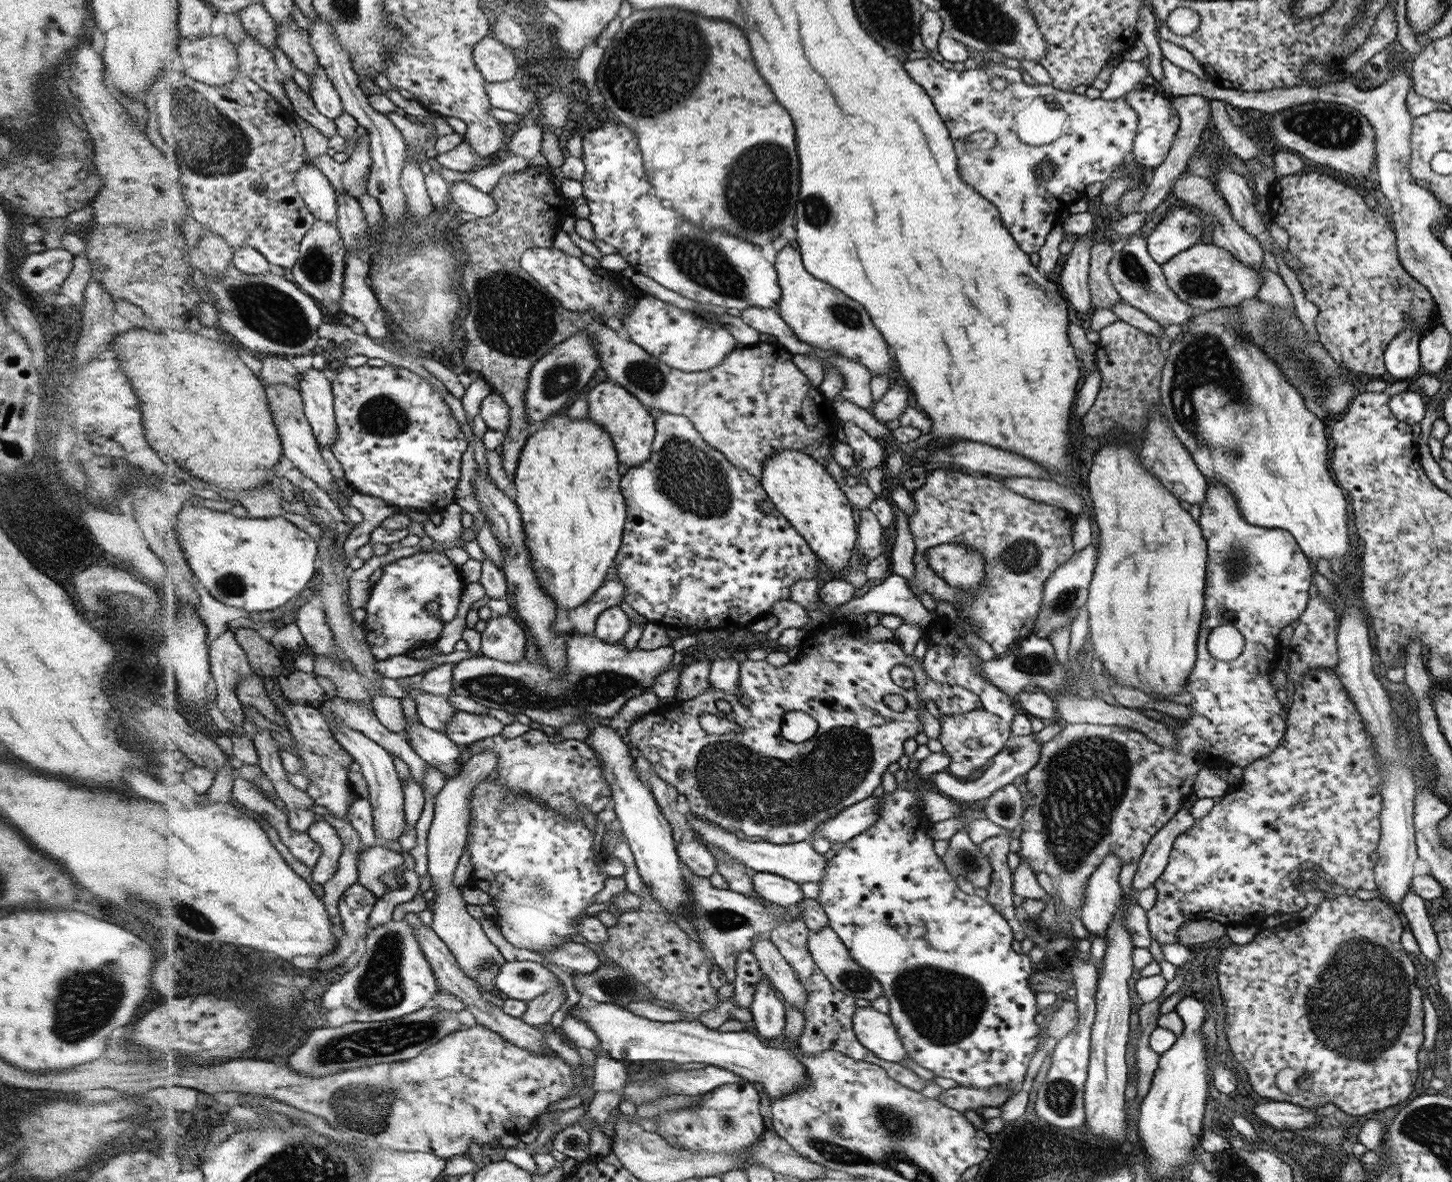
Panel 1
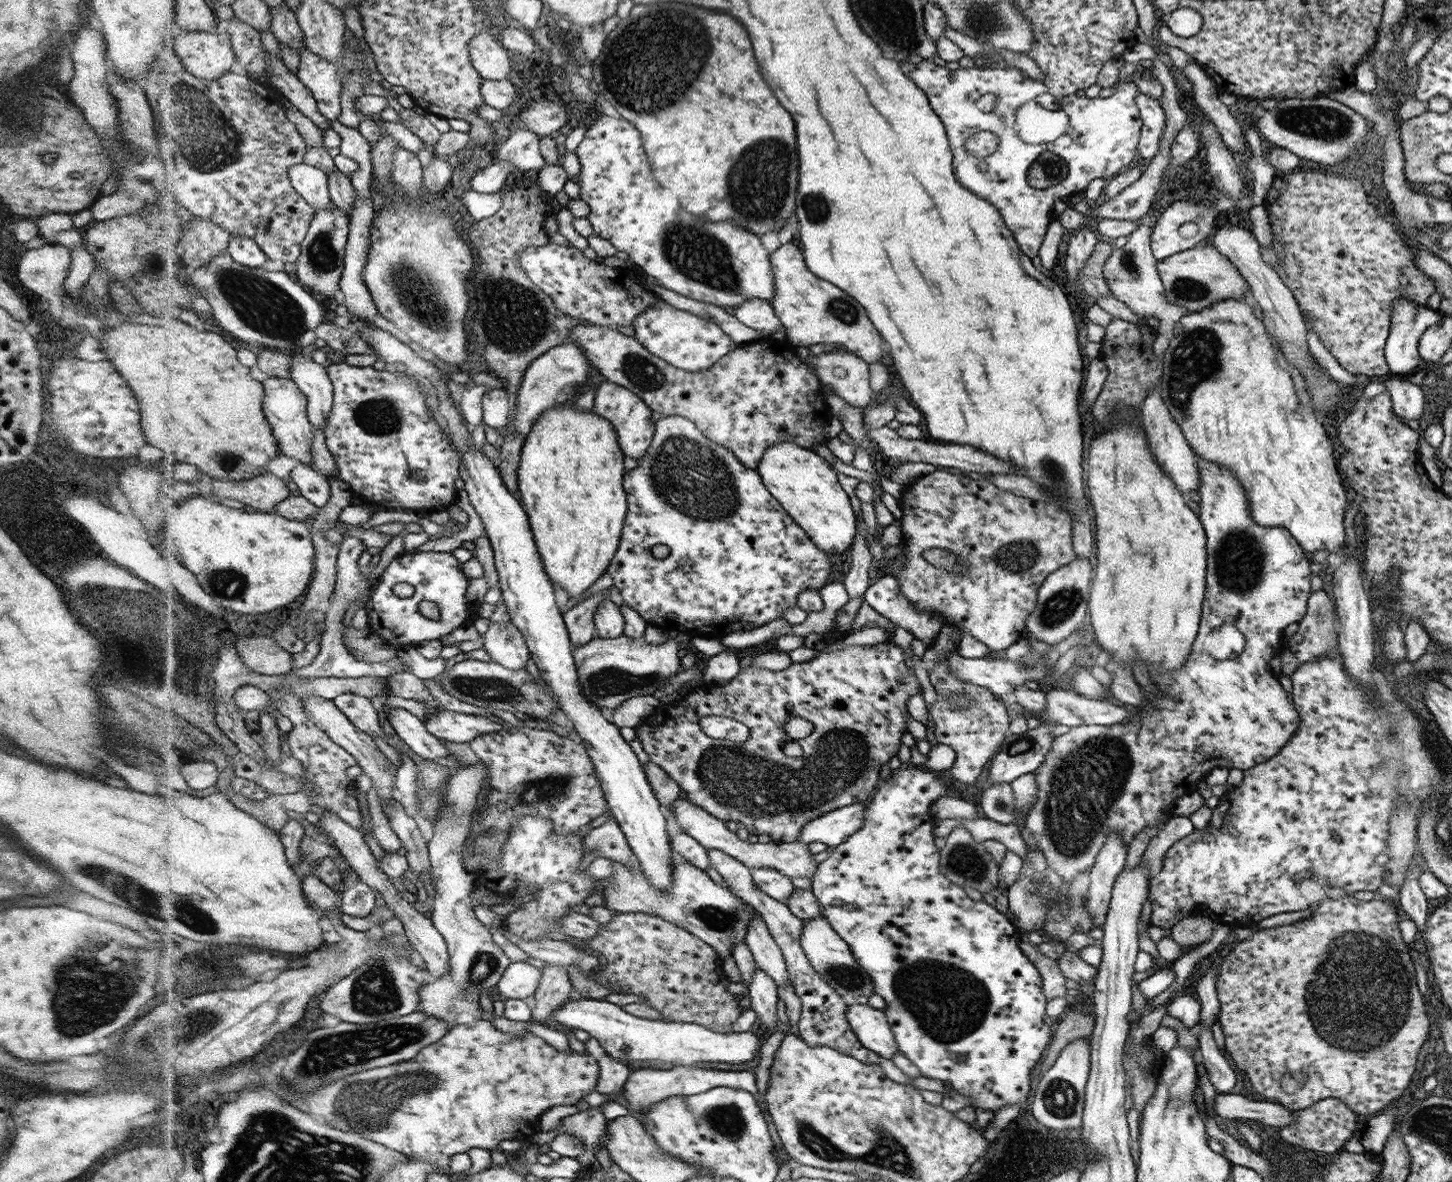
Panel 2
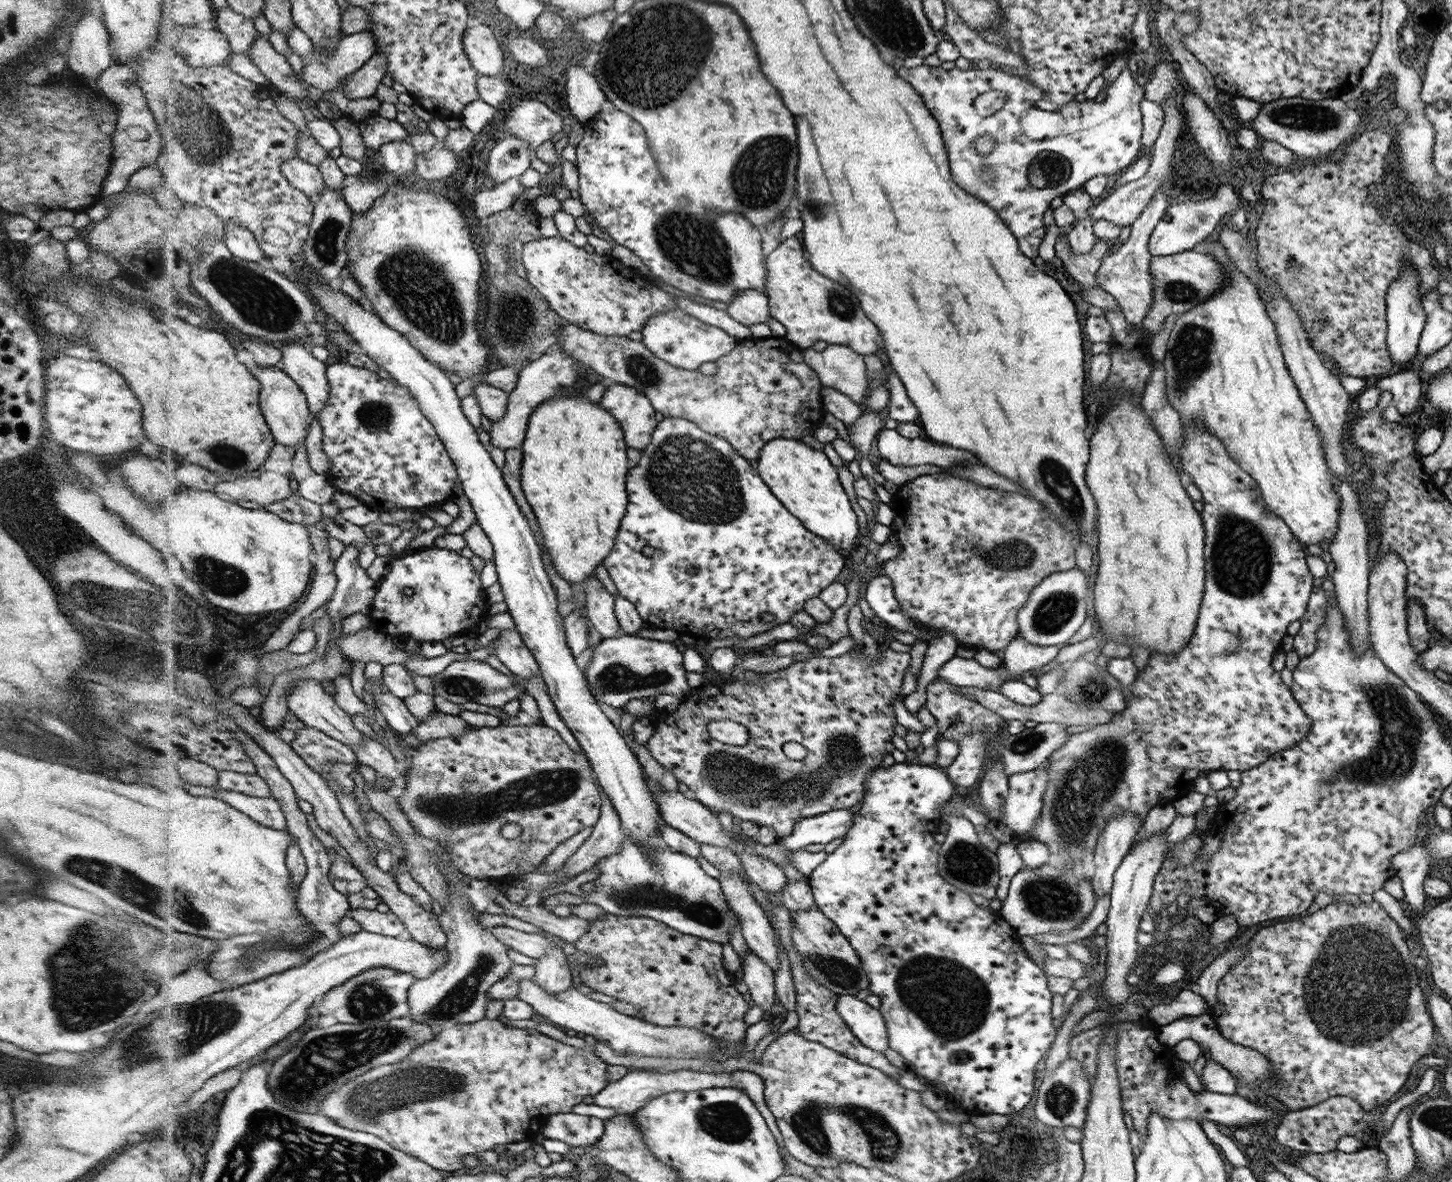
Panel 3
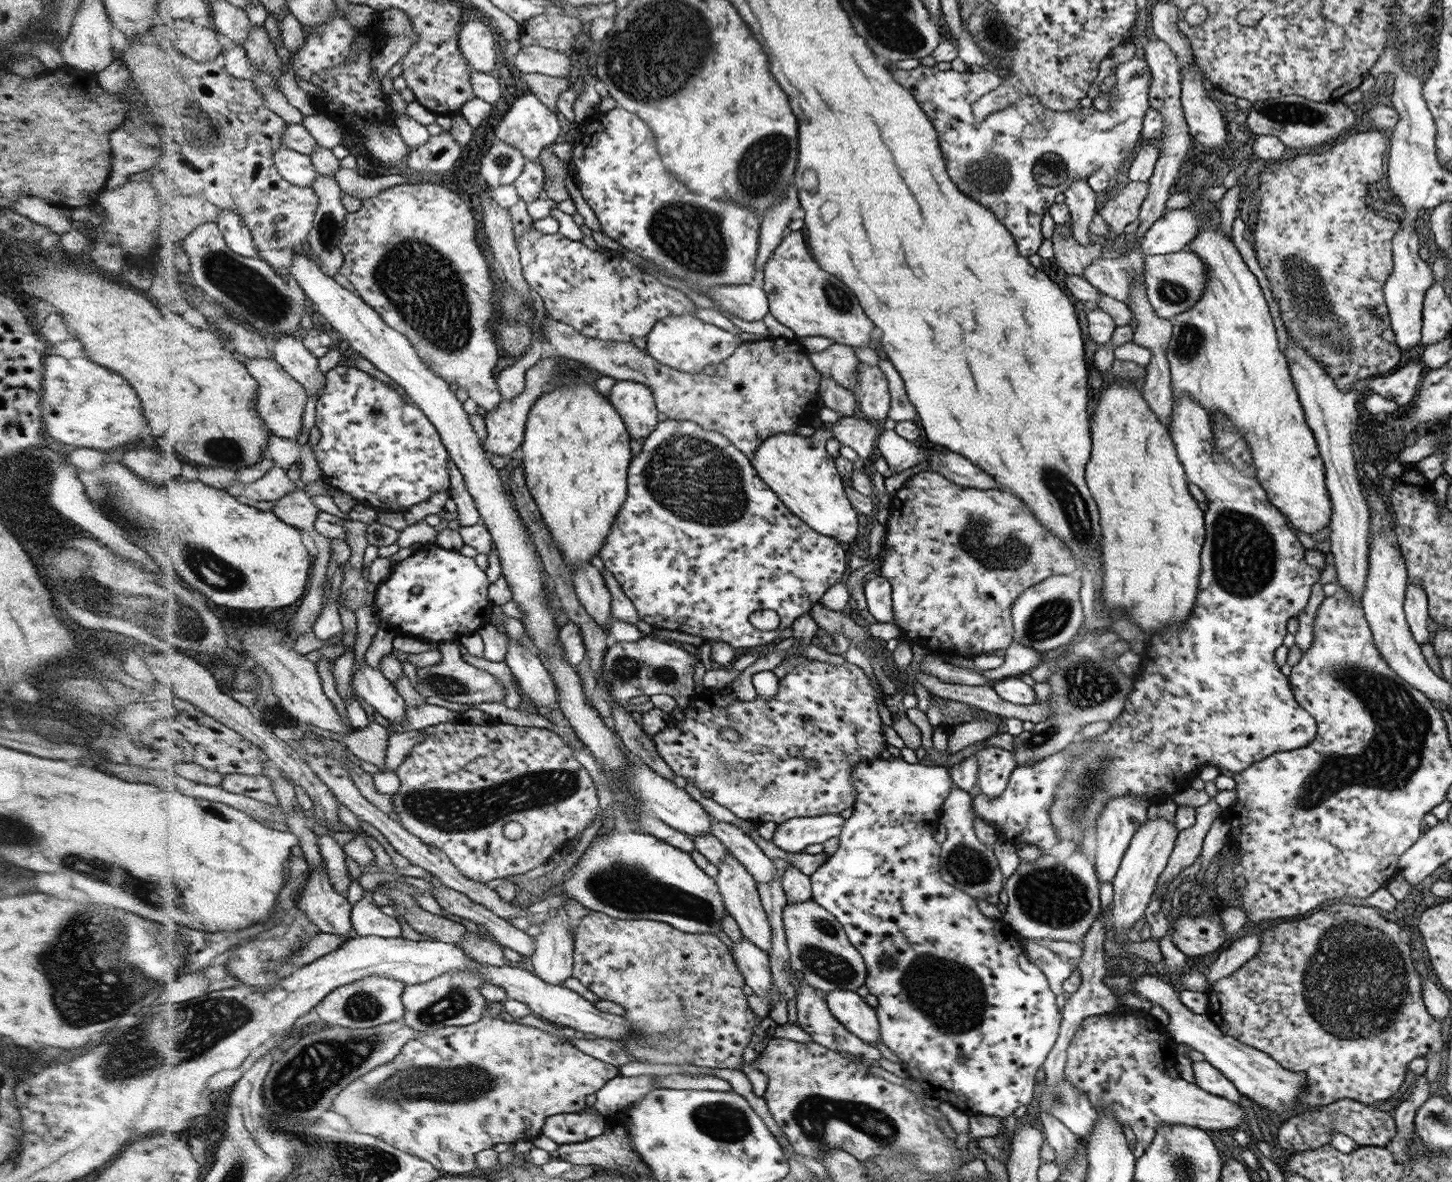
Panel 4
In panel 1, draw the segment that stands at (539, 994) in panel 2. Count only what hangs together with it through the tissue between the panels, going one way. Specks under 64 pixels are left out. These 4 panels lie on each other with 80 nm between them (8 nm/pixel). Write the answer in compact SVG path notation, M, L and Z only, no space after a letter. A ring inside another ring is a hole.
M558 987L550 989L547 993L540 994L527 1003L526 1012L521 1016L526 1024L538 1027L539 1024L549 1022L552 1014L560 1010L560 1006L566 1000L566 989Z

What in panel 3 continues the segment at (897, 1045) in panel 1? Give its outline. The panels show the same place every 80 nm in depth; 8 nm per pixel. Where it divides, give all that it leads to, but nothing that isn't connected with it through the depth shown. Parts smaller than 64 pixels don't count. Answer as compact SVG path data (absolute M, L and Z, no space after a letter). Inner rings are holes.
M851 994L837 995L835 1009L864 1046L883 1053L890 1048L886 1019L878 1009Z

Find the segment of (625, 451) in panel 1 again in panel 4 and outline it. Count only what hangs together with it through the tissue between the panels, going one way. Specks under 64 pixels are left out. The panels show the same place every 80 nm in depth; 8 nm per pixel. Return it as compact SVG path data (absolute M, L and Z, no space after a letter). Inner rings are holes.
M615 381L608 398L619 411L633 439L644 442L658 424L655 395L639 382Z

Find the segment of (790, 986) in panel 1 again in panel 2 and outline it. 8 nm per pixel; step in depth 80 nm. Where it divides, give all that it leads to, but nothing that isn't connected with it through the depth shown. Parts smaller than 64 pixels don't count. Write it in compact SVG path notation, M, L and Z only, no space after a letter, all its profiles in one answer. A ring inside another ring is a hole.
M762 917L751 920L745 944L751 949L755 963L775 979L777 986L792 985L789 982L787 966L776 942L770 936L769 928Z

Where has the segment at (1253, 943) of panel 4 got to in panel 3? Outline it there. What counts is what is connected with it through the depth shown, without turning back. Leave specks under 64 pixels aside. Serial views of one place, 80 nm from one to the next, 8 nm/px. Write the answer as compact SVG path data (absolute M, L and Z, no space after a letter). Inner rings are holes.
M1243 944L1234 949L1227 950L1221 954L1215 961L1208 965L1199 976L1197 983L1200 990L1197 992L1204 997L1207 1002L1207 1015L1212 1007L1218 1002L1217 986L1220 979L1230 970L1230 967L1235 962L1238 962L1247 952L1247 944Z

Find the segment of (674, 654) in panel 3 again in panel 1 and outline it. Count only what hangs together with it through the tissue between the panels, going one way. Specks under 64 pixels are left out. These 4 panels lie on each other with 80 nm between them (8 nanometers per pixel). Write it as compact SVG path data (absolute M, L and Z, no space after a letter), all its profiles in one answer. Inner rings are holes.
M572 631L568 634L565 634L567 638L567 652L566 652L566 669L564 669L564 675L560 677L560 675L554 675L550 669L548 669L548 664L542 661L542 655L538 651L536 659L533 662L530 662L526 659L526 656L522 657L522 659L516 661L516 663L508 663L504 661L500 661L499 659L492 659L486 657L485 655L476 656L472 658L468 658L467 660L462 660L455 664L455 668L453 669L453 678L452 678L452 691L456 693L458 696L463 696L466 698L472 699L474 702L481 704L486 708L496 708L496 710L506 710L511 715L516 714L526 714L532 722L538 723L541 726L544 726L545 729L549 728L563 728L564 726L570 724L584 724L584 720L586 718L596 718L596 720L604 721L610 720L610 718L614 718L616 713L621 709L624 704L630 700L630 698L636 698L636 696L640 696L640 694L644 693L646 689L652 688L654 685L654 679L661 674L671 670L673 667L674 647L667 645L662 646L652 650L642 650L640 647L636 646L633 649L628 650L627 646L623 643L607 643L603 640L596 638L594 634L579 634L578 632Z

